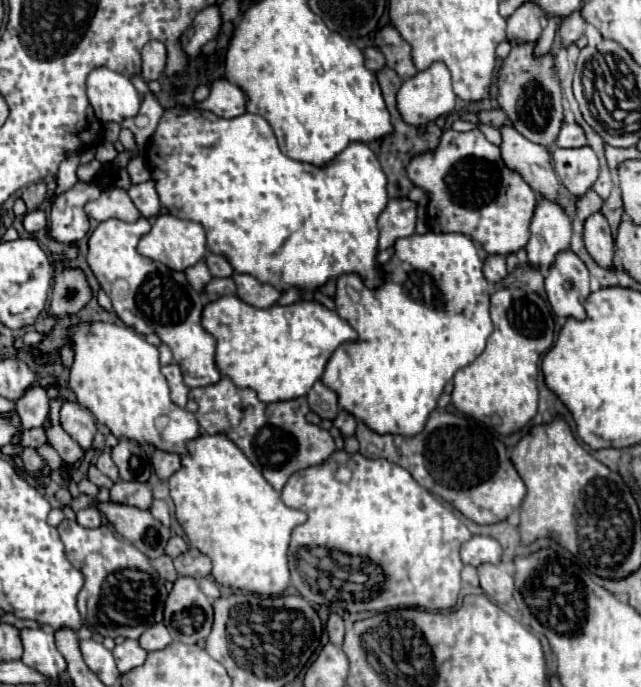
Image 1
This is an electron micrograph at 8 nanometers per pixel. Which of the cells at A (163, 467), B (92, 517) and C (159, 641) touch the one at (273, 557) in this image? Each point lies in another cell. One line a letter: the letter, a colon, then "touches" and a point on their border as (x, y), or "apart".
A: touches (176, 469)
B: apart
C: apart

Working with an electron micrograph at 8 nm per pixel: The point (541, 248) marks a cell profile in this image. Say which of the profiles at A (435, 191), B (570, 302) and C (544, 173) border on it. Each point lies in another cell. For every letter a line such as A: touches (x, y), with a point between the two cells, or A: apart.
A: touches (529, 223)
B: touches (555, 257)
C: touches (558, 202)

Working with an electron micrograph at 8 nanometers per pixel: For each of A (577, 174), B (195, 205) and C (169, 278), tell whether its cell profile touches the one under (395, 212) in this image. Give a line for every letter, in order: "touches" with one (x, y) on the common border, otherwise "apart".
A: apart
B: touches (377, 226)
C: apart

